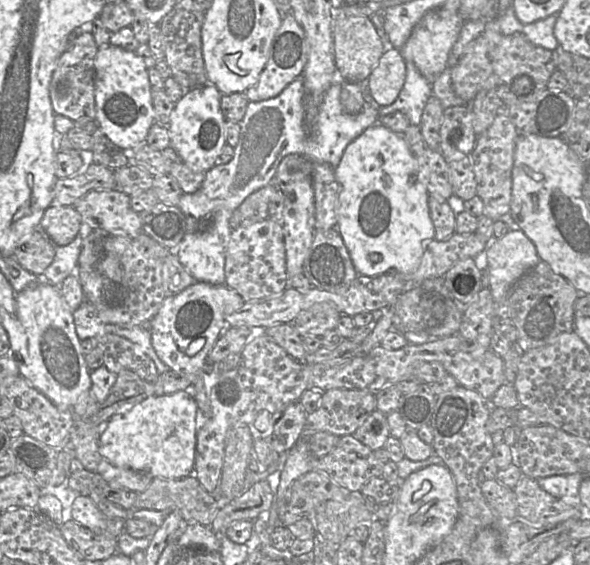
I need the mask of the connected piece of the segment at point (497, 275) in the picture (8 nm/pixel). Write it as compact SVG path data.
M521 229L493 239L486 249L489 290L494 301L508 296L516 282L539 262L534 243Z

